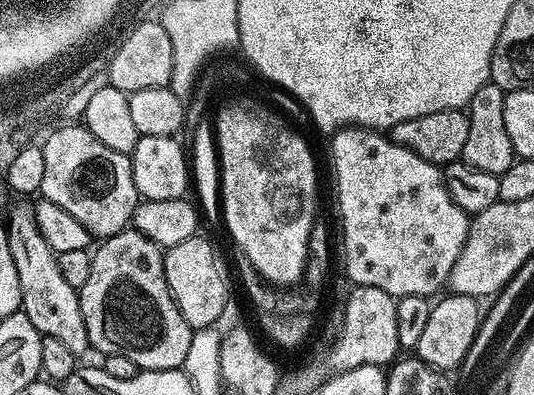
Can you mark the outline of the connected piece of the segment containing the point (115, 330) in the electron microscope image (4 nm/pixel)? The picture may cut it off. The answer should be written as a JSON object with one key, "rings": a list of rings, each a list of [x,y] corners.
{"rings":[[[137,230],[117,232],[114,236],[105,237],[99,244],[102,245],[98,249],[95,247],[92,252],[92,270],[88,274],[88,282],[84,282],[84,286],[77,289],[90,348],[106,356],[132,358],[139,370],[181,369],[194,332],[184,314],[180,314],[170,293],[162,262],[163,249]]]}

